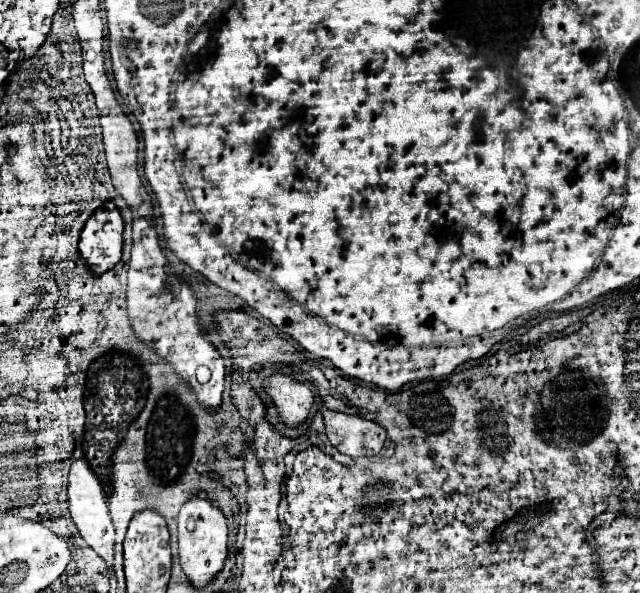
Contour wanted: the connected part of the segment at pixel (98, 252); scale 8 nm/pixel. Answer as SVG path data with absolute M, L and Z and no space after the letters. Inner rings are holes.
M113 202L99 208L85 224L79 240L79 254L93 276L111 270L121 260L123 218Z

